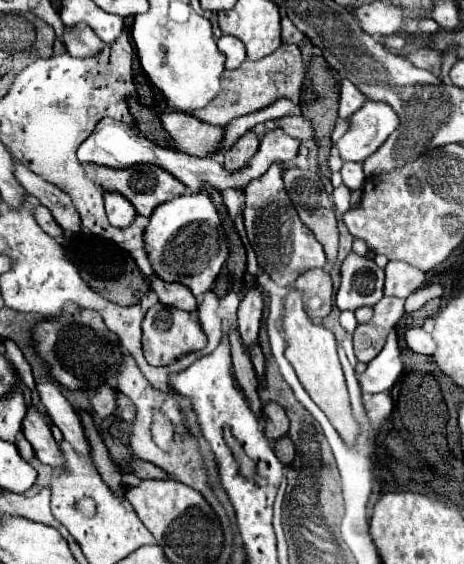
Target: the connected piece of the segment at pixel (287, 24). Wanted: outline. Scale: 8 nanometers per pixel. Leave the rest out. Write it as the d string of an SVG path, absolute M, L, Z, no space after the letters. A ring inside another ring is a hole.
M282 17L282 41L284 41L284 43L296 43L296 45L298 45L304 37L306 37L306 35L300 33L288 17Z

